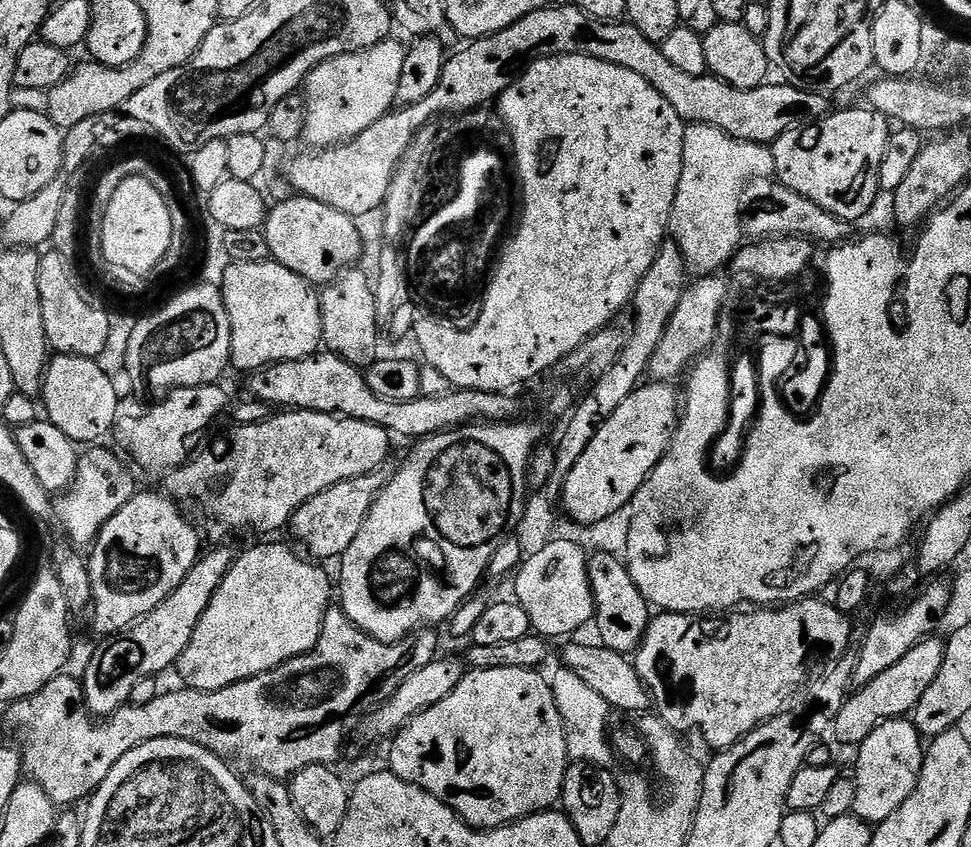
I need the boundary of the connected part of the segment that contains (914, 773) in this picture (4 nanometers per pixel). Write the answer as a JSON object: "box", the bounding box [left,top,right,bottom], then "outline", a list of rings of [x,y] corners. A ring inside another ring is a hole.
{"box":[852,718,925,826],"outline":[[[901,718],[899,720],[887,720],[878,725],[858,746],[860,752],[856,756],[856,773],[854,779],[856,782],[856,801],[852,807],[852,812],[859,820],[866,820],[869,824],[875,826],[880,824],[918,786],[920,771],[924,765],[925,745],[922,743],[922,737],[911,719]]]}

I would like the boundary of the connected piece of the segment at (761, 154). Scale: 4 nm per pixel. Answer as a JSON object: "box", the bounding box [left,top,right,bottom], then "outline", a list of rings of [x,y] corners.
{"box":[670,124,775,278],"outline":[[[709,124],[689,125],[683,138],[683,168],[679,178],[678,194],[671,210],[670,232],[682,250],[685,268],[696,278],[715,275],[727,261],[735,257],[744,240],[741,226],[741,202],[744,192],[755,180],[771,179],[775,175],[771,147],[734,139]]]}

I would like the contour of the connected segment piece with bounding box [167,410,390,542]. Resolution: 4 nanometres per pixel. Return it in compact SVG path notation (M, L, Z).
M284 410L263 420L261 424L241 424L235 430L237 432L229 438L225 452L201 451L167 477L167 491L185 509L192 508L191 515L199 531L207 539L209 536L216 540L212 542L227 541L224 539L235 532L276 532L279 528L287 529L292 515L303 504L310 502L310 498L322 494L322 490L350 478L362 478L371 472L381 471L385 467L384 459L388 456L390 441L390 434L382 426L330 412Z

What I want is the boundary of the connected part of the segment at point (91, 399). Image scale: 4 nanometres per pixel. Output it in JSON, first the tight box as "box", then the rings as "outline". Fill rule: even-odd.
{"box":[42,355,121,446],"outline":[[[53,355],[49,359],[44,374],[42,401],[47,420],[66,438],[80,446],[100,442],[113,431],[115,411],[121,400],[121,393],[116,393],[116,384],[104,373],[102,365],[90,357]]]}

